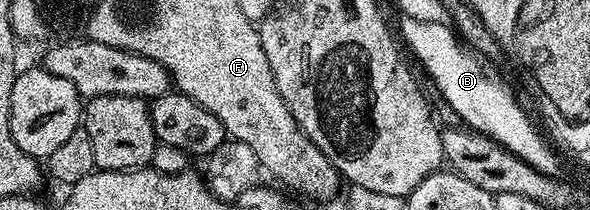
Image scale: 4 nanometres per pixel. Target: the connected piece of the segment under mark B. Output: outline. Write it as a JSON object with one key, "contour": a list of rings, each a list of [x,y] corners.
{"contour":[[[401,16],[399,20],[405,41],[432,77],[445,101],[465,122],[465,126],[496,139],[503,147],[510,148],[516,156],[540,172],[544,169],[552,171],[552,165],[542,161],[542,145],[532,129],[526,125],[523,112],[512,105],[510,95],[502,89],[506,81],[498,69],[496,71],[486,60],[464,50],[455,33],[448,27],[449,24],[445,22],[418,22],[405,16]]]}

